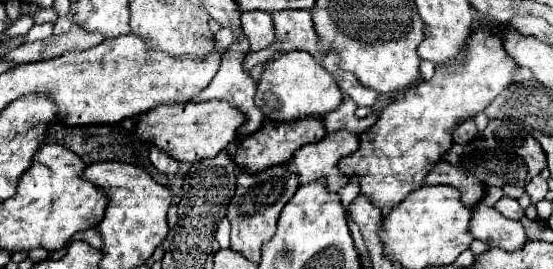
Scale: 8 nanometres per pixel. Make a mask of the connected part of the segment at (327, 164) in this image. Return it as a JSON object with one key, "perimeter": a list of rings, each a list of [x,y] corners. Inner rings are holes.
{"perimeter":[[[339,130],[339,134],[327,134],[321,142],[299,148],[287,164],[287,172],[295,174],[301,186],[325,180],[327,190],[337,192],[349,182],[349,178],[337,170],[337,162],[357,148],[359,140],[355,134],[347,134],[345,130]]]}

